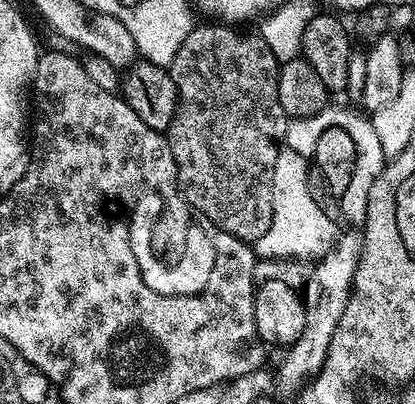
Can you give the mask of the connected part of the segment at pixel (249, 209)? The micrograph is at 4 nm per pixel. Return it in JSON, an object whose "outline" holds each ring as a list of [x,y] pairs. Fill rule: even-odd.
{"outline":[[[224,23],[204,24],[208,25],[197,24],[186,35],[186,39],[182,39],[182,47],[178,47],[170,66],[176,88],[176,114],[166,130],[168,146],[172,152],[171,164],[176,165],[176,181],[180,184],[185,199],[205,217],[205,222],[211,223],[222,232],[236,236],[240,241],[255,243],[258,239],[262,239],[262,235],[266,235],[266,231],[270,231],[270,219],[274,219],[274,187],[272,186],[274,159],[278,159],[290,120],[282,111],[282,103],[278,103],[278,75],[282,63],[275,57],[274,51],[261,35],[251,37],[248,33],[239,33],[236,30],[239,28],[229,27]],[[204,129],[220,129],[220,133],[212,133],[212,137],[216,137],[216,141],[212,141],[212,153],[216,153],[216,157],[204,157]]]}

